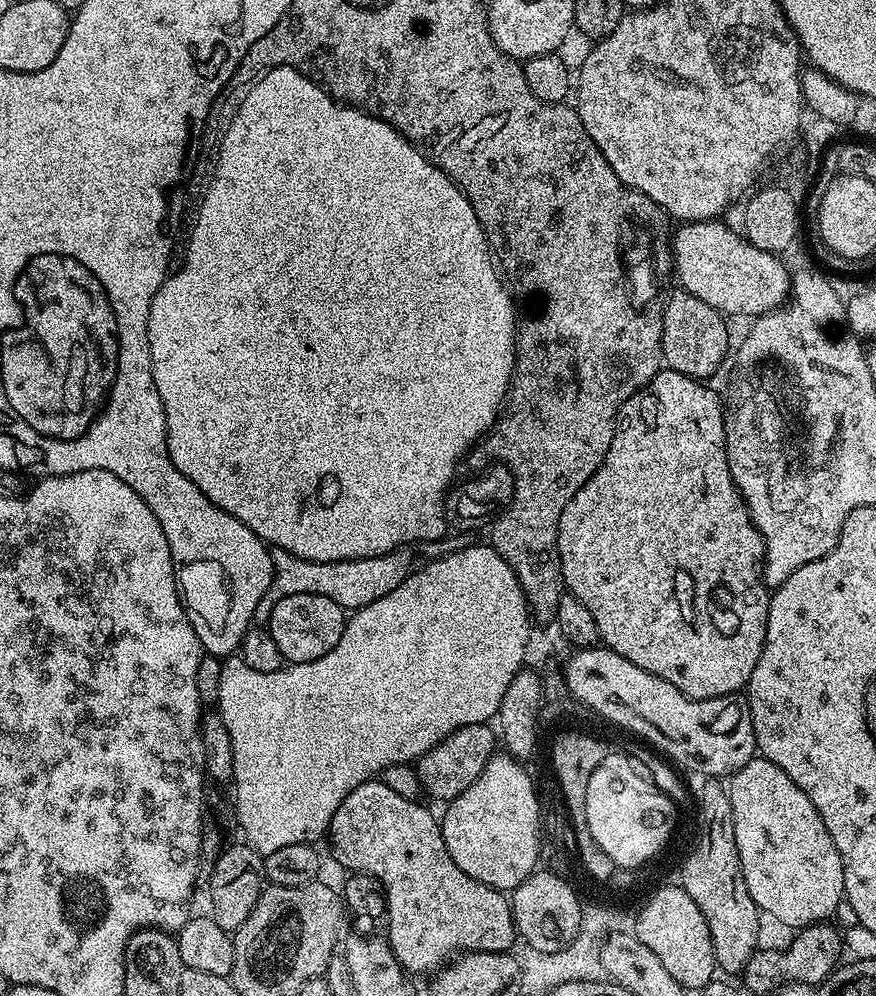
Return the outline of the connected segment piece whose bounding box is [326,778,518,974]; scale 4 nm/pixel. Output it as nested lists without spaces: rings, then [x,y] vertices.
[[[379,779],[367,780],[346,794],[342,806],[334,810],[326,840],[332,843],[332,852],[342,867],[352,868],[348,870],[353,873],[367,872],[384,889],[388,924],[386,941],[393,950],[394,958],[408,974],[435,973],[453,954],[508,952],[517,943],[509,897],[458,870],[454,858],[450,858],[450,850],[446,850],[440,820],[432,817],[420,802],[402,798],[402,794],[390,790],[390,786]]]

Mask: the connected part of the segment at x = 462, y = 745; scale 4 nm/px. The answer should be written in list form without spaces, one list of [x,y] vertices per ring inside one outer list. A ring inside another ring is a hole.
[[[488,724],[462,726],[442,738],[442,742],[438,742],[426,755],[415,761],[414,767],[421,789],[441,802],[458,798],[458,794],[462,794],[462,790],[469,788],[478,778],[478,774],[482,774],[486,762],[497,751],[498,736],[490,729]]]

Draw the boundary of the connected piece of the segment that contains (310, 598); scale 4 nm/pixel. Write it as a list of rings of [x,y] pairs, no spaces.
[[[290,594],[290,598],[282,598],[282,602],[274,606],[266,627],[285,661],[288,664],[301,664],[314,662],[314,658],[322,658],[322,654],[330,654],[330,650],[338,646],[338,638],[342,638],[345,623],[346,612],[338,606],[338,602],[330,602],[330,598],[322,598],[322,594]]]

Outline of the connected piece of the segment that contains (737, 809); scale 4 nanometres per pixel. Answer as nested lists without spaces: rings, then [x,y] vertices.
[[[754,758],[746,762],[727,781],[728,797],[734,814],[734,838],[738,842],[738,858],[746,890],[754,898],[765,917],[773,916],[791,930],[807,928],[810,924],[827,921],[844,900],[844,867],[842,858],[826,830],[826,822],[814,810],[814,802],[774,762]]]

